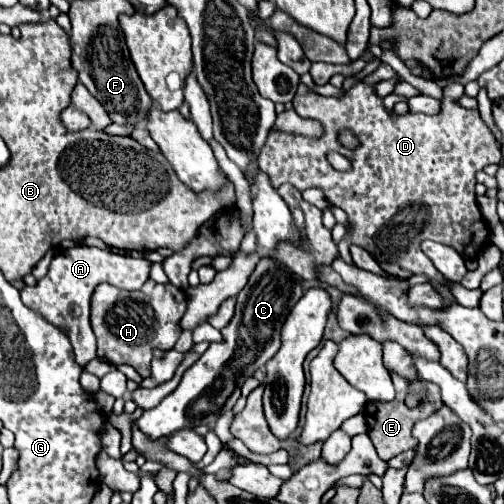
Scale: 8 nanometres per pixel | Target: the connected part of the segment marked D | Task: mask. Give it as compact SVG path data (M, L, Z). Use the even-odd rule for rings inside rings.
M450 82L443 88L440 114L428 116L428 114L404 114L396 116L394 112L388 112L382 104L382 98L374 94L372 86L356 84L352 86L342 98L326 98L316 92L312 92L306 84L298 84L298 94L294 96L292 104L294 110L304 118L322 120L326 126L326 134L322 138L306 138L306 136L290 136L284 132L272 132L258 156L258 168L270 176L270 182L274 188L282 186L284 182L296 186L300 192L306 188L320 188L326 196L326 200L332 206L342 208L348 214L350 228L346 232L346 240L350 244L356 244L364 250L368 250L380 264L398 264L404 270L410 270L412 274L422 274L428 278L428 282L446 298L446 306L456 304L456 298L442 274L434 270L434 264L428 260L428 256L420 250L420 244L424 240L442 242L446 246L452 246L458 254L462 254L464 260L476 258L480 248L490 242L490 228L486 226L478 202L476 202L476 172L480 172L488 164L498 164L502 160L500 144L494 136L494 132L484 124L478 110L468 110L458 104L458 100L464 96L464 84ZM350 128L352 134L358 138L358 150L348 150L338 140L338 130ZM326 152L340 152L344 154L354 170L338 172L326 162Z

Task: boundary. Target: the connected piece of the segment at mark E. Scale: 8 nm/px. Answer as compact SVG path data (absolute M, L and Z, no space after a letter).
M392 374L392 380L394 380L394 386L396 386L396 398L392 402L368 402L366 410L364 410L364 416L366 416L366 422L368 422L368 436L374 442L374 448L376 448L376 452L378 452L378 456L382 460L390 460L390 458L398 456L400 452L416 448L418 442L412 438L414 422L422 420L422 418L428 418L430 414L434 414L436 408L440 408L444 404L438 386L434 386L430 382L428 384L428 398L422 404L418 404L416 408L408 408L404 404L404 398L406 398L406 380L398 378L396 374Z

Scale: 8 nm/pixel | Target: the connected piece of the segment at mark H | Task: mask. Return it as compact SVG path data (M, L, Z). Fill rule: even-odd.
M148 280L140 290L128 292L110 284L100 284L92 294L92 330L98 338L98 356L110 364L130 364L142 378L150 376L152 348L170 350L178 336L178 322L186 312L184 290L172 284Z

